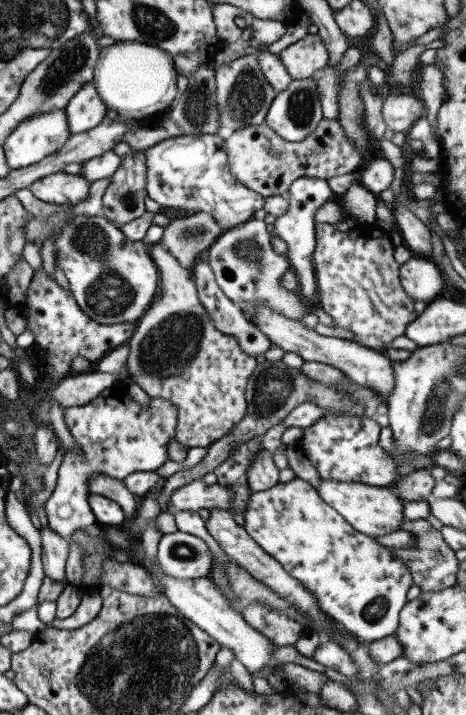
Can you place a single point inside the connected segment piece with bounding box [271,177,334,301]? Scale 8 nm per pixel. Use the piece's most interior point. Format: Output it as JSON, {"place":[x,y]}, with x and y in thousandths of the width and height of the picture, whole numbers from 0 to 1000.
{"place":[635,316]}

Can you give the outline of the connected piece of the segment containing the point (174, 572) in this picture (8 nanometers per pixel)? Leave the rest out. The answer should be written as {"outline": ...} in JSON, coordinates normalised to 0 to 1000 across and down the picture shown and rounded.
{"outline":[[[384,743],[345,750],[337,785],[348,800],[378,811],[442,807],[459,793],[438,755]]]}

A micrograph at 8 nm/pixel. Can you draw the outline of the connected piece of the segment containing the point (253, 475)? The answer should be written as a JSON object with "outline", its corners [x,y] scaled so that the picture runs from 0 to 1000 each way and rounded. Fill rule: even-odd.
{"outline":[[[569,628],[549,634],[528,659],[534,683],[545,690],[575,685],[599,677],[599,664],[601,659],[586,646],[586,634]]]}

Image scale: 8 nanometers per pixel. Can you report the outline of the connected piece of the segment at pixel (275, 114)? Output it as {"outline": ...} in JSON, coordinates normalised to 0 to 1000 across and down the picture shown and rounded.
{"outline":[[[676,108],[627,110],[614,126],[594,130],[571,159],[567,172],[586,179],[612,197],[639,199],[652,196],[693,168],[689,131]]]}

